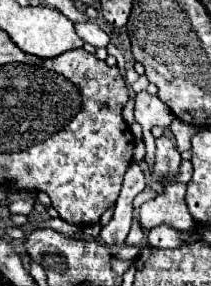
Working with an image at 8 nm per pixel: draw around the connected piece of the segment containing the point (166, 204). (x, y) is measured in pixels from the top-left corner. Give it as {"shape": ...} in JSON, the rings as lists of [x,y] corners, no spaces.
{"shape":[[[179,182],[165,184],[163,194],[159,194],[155,200],[141,206],[139,222],[147,230],[159,224],[167,224],[183,232],[193,228],[195,222],[185,206],[185,184],[179,184]]]}

